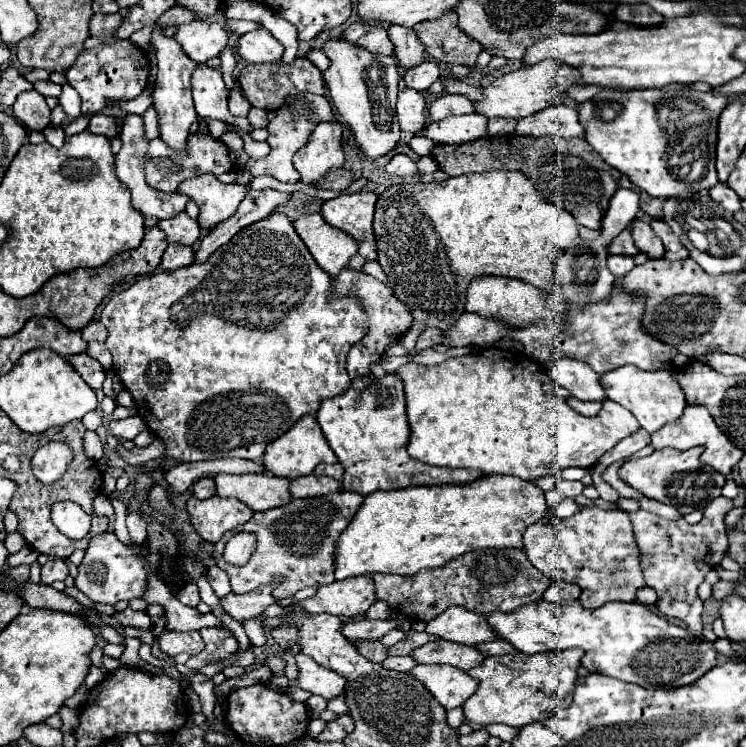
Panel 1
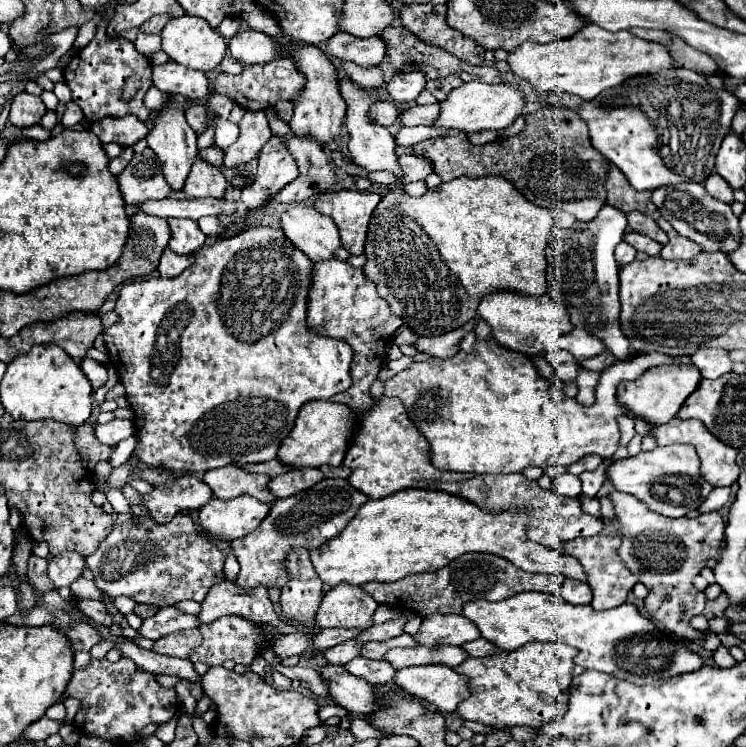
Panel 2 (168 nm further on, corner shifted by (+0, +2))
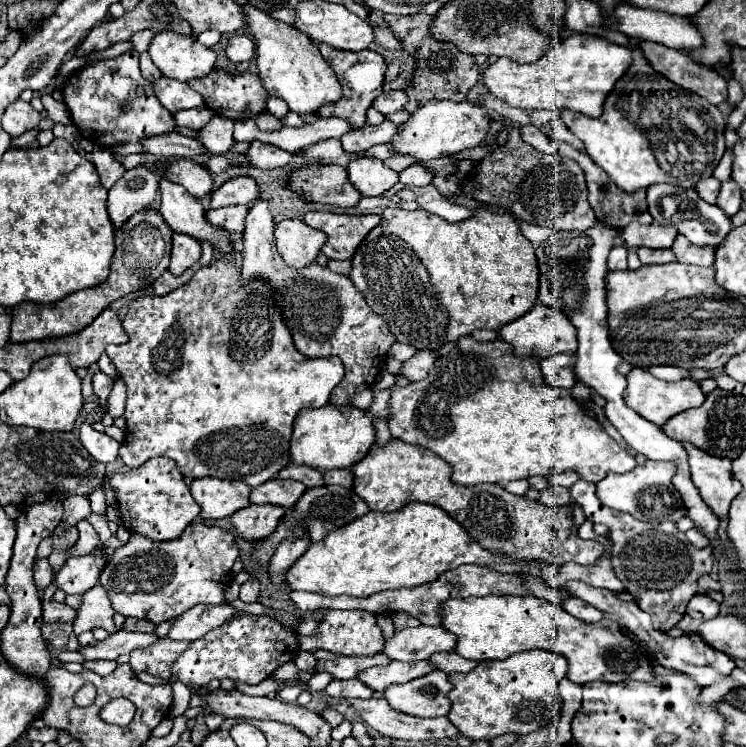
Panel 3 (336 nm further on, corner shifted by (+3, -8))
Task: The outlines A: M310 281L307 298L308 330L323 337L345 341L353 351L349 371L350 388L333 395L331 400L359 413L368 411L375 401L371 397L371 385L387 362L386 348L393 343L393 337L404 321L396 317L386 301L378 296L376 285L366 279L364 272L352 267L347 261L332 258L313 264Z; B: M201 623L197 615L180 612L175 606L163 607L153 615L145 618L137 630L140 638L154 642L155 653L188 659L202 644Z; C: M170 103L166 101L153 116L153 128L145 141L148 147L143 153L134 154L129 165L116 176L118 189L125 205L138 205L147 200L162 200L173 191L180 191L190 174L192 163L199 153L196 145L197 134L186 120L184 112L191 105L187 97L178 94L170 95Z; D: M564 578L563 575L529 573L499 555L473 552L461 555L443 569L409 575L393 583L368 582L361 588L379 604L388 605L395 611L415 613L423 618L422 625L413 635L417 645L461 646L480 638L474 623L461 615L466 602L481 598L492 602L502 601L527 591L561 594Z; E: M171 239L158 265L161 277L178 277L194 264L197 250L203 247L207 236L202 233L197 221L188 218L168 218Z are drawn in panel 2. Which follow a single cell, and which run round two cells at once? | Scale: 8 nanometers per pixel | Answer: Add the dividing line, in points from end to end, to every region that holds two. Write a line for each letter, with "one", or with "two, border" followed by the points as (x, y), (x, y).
A: one
B: two, border (198, 628), (192, 627), (169, 632), (153, 641)
C: two, border (149, 146), (159, 160), (165, 182), (173, 189)
D: two, border (460, 614), (438, 612), (423, 618)
E: two, border (168, 248), (178, 254), (195, 253)

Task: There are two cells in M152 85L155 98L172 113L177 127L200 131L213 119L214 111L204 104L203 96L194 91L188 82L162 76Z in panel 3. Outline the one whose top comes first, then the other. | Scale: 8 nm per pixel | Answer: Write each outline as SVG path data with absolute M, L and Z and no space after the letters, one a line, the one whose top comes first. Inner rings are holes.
M162 76L152 85L155 98L159 100L163 108L172 114L204 105L203 96L194 91L188 82Z
M204 104L193 109L173 113L172 117L177 127L187 127L191 130L200 131L213 119L214 111Z

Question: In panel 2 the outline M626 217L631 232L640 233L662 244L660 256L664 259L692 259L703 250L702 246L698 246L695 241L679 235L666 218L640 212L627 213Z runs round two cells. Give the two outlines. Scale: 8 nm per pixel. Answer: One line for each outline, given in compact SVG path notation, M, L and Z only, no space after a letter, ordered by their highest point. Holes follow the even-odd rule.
M631 212L626 214L628 229L631 232L640 233L645 237L654 239L659 244L666 245L668 236L657 223L656 217L645 215L640 212Z
M661 216L656 217L657 223L668 236L666 245L663 245L660 256L664 259L692 259L695 255L702 252L702 246L698 246L695 241L691 241L674 229L670 222L666 218Z

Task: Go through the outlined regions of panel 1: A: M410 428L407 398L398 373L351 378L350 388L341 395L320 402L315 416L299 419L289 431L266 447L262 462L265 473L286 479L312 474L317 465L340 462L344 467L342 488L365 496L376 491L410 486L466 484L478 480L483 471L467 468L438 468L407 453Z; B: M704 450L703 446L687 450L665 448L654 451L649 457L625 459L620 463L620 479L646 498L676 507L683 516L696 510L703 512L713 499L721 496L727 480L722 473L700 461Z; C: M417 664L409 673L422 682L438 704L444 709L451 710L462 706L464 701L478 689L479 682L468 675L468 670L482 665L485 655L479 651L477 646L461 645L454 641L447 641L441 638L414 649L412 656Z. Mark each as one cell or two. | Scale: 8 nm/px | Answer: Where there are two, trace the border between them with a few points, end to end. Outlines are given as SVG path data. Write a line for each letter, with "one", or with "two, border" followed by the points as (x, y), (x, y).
A: two, border (315, 416), (323, 437), (338, 461)
B: one
C: two, border (417, 664), (444, 663), (461, 668), (467, 672)

